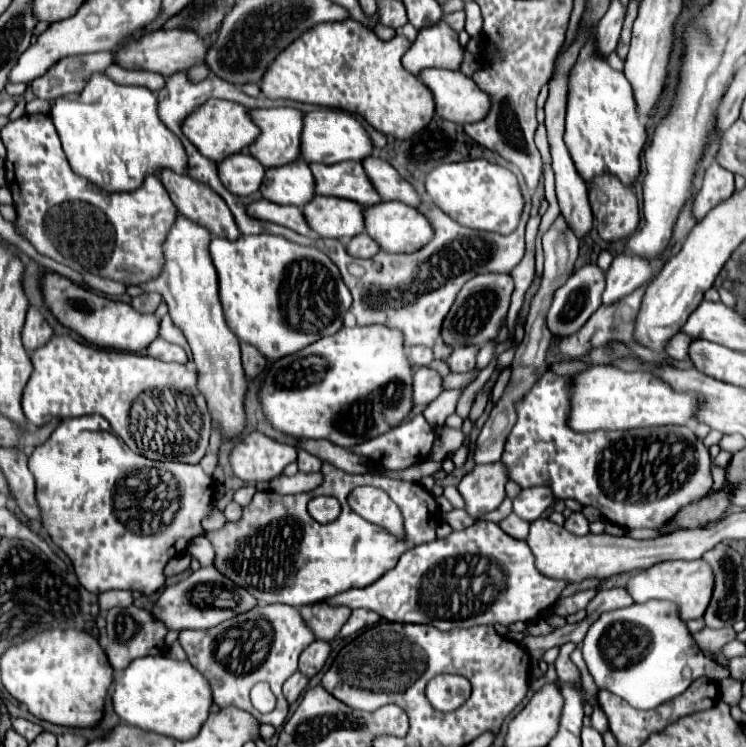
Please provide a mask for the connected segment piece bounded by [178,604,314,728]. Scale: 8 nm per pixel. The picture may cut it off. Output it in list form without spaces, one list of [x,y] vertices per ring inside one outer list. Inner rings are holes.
[[[258,604],[254,606],[252,610],[248,612],[242,612],[226,622],[220,622],[218,626],[214,628],[208,628],[208,630],[182,630],[180,636],[178,636],[178,642],[182,644],[182,648],[186,650],[188,654],[188,660],[190,664],[210,682],[210,688],[212,688],[212,696],[214,696],[214,702],[220,706],[220,708],[228,708],[228,706],[234,706],[234,708],[240,708],[240,710],[246,710],[250,712],[258,722],[264,722],[264,724],[272,724],[274,728],[280,728],[288,716],[288,702],[282,694],[282,684],[286,682],[286,678],[290,674],[294,674],[294,670],[298,668],[298,656],[300,652],[314,640],[314,634],[310,632],[310,628],[302,622],[302,618],[298,618],[298,610],[292,608],[292,606],[286,606],[286,604]],[[258,682],[268,682],[272,692],[276,694],[276,708],[270,712],[270,714],[260,714],[256,712],[256,708],[252,708],[250,704],[250,690],[254,684]]]

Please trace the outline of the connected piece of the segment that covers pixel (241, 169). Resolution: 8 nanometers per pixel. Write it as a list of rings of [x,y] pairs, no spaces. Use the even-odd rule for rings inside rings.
[[[234,154],[234,158],[222,160],[218,164],[218,174],[222,184],[238,196],[256,194],[264,182],[266,168],[252,154]]]

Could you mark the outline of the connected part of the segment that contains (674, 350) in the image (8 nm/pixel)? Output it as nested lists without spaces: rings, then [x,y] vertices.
[[[678,332],[678,334],[672,338],[670,346],[666,346],[666,354],[668,354],[670,358],[674,358],[674,360],[686,360],[686,358],[688,358],[688,348],[690,348],[690,342],[692,342],[692,340],[694,340],[692,336],[688,336],[688,334],[684,334],[684,332]]]

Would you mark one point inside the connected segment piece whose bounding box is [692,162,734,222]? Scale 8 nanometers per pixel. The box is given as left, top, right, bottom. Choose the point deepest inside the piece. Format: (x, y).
(718, 184)

